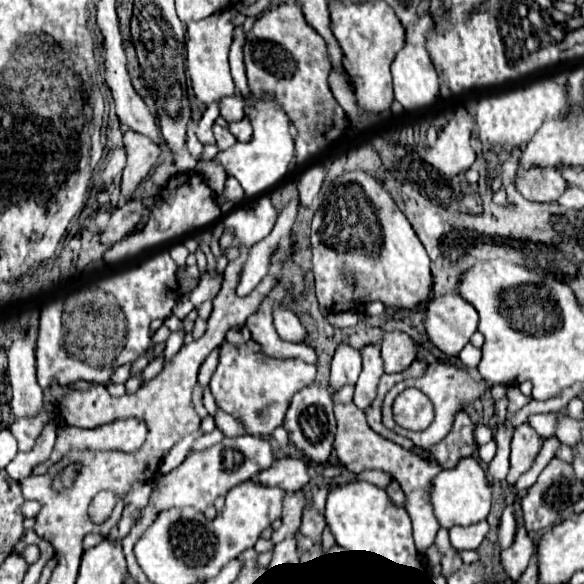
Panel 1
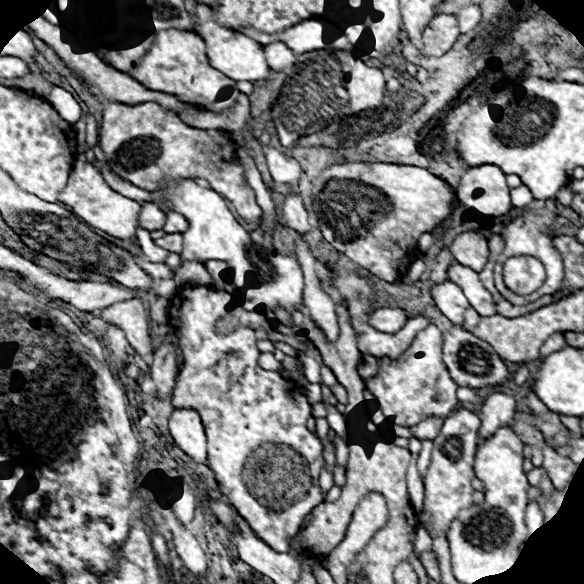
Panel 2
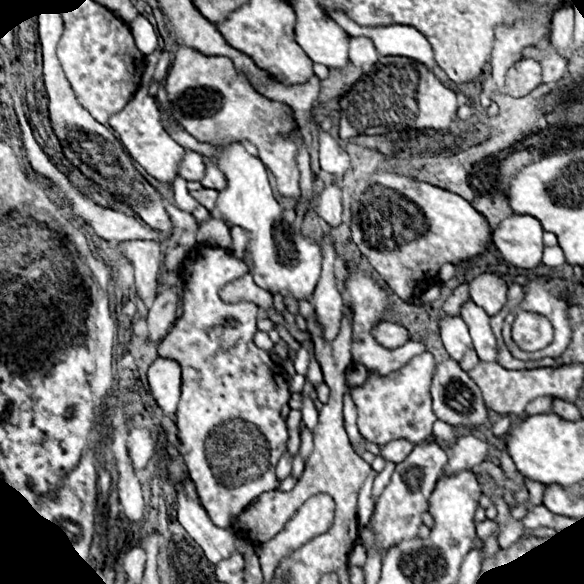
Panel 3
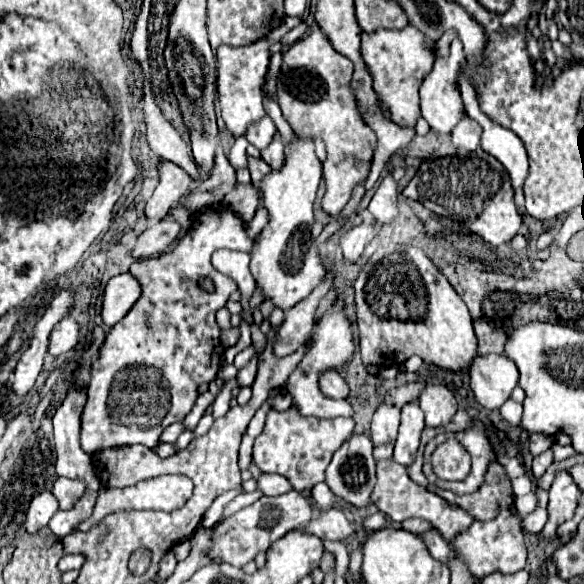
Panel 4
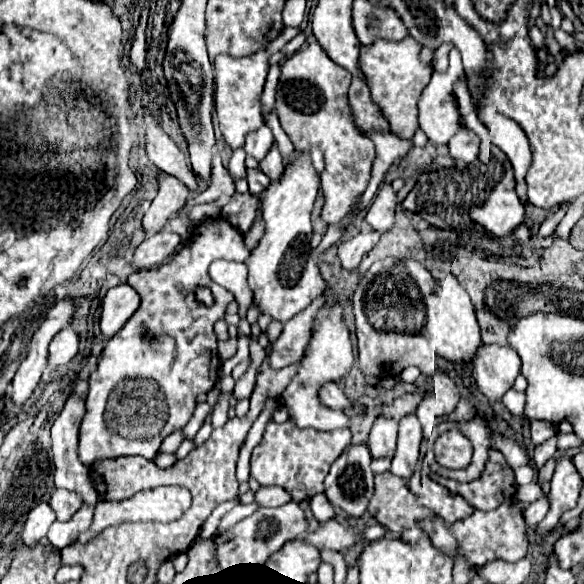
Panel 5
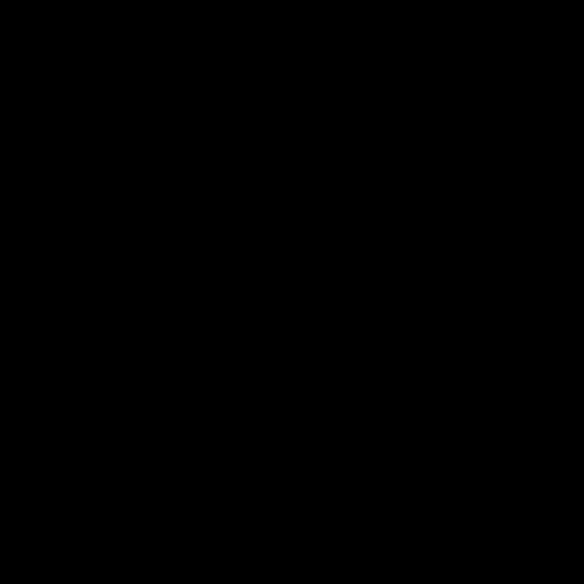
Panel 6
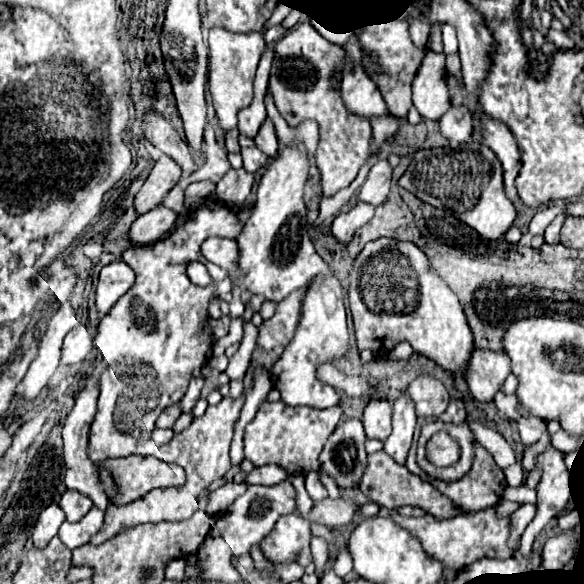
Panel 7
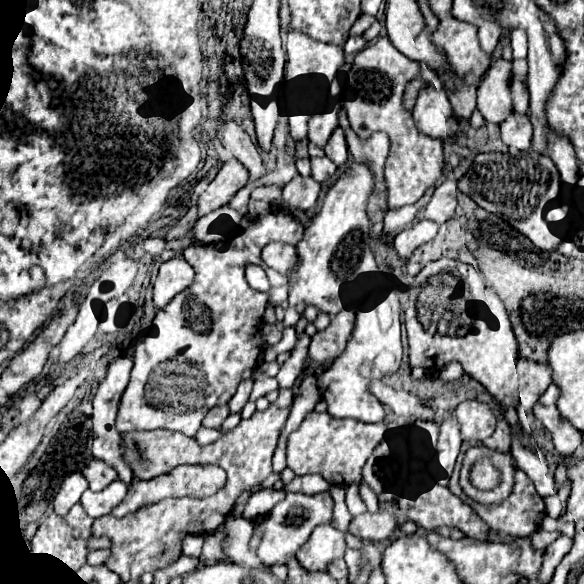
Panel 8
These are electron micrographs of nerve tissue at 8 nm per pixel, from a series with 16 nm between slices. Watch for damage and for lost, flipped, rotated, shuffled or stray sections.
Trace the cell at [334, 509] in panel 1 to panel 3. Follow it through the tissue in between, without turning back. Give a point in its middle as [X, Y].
[547, 448]

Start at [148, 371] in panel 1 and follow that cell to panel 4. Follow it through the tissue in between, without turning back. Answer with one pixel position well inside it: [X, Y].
[208, 420]

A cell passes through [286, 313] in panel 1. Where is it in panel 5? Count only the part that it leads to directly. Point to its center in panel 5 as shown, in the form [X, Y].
[333, 397]

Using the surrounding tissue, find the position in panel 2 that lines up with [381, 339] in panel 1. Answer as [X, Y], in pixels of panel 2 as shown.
[451, 254]

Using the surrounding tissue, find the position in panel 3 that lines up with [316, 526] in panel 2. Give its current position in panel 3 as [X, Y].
[260, 511]

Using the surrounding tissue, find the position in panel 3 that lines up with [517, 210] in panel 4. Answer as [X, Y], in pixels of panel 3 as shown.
[446, 87]

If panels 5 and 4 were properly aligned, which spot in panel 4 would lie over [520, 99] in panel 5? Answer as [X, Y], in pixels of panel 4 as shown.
[518, 110]

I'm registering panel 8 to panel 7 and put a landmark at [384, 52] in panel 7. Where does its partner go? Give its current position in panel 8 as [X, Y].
[452, 53]

